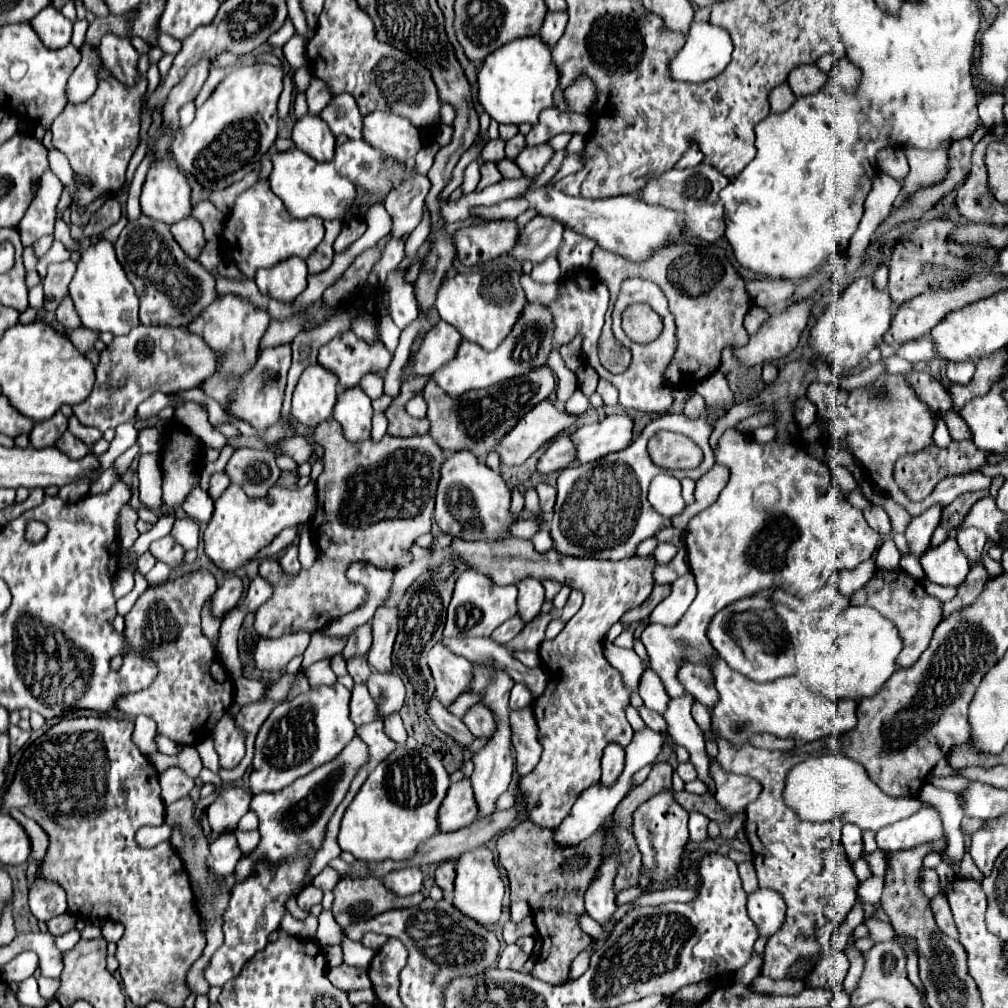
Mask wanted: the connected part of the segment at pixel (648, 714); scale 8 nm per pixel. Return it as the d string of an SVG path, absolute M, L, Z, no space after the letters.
M638 708L638 714L640 718L644 720L644 724L648 724L650 728L658 728L658 732L666 732L668 724L662 716L658 716L654 710L648 710L648 708Z

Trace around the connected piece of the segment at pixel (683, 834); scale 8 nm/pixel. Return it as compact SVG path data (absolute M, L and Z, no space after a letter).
M662 790L634 812L634 836L650 872L652 886L660 888L672 880L674 872L678 870L680 854L688 842L688 812L676 802L670 790Z

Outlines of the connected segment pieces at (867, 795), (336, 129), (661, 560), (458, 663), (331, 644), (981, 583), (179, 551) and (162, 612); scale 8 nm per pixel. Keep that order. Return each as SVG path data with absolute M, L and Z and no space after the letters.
M818 756L806 758L804 762L790 768L784 784L784 802L798 814L800 820L810 822L828 822L838 818L840 822L858 824L862 830L874 830L904 820L916 814L922 808L918 798L894 798L884 794L878 786L872 784L862 764L842 756Z
M338 94L334 102L320 112L320 118L332 126L332 134L346 134L352 140L362 138L362 114L350 94Z
M658 544L658 548L654 550L654 559L658 564L668 564L677 554L678 548L672 544Z
M438 642L428 652L428 666L436 682L438 700L442 700L442 704L450 706L462 692L466 692L472 674L472 664L466 658L450 652Z
M314 632L312 640L310 640L310 646L304 652L304 662L302 662L300 670L304 672L316 660L324 660L326 656L340 654L340 650L344 648L344 644L346 644L346 638L326 638L320 632Z
M974 562L970 574L968 574L966 580L958 586L958 594L954 596L954 600L950 600L950 602L946 602L946 604L942 606L944 616L948 616L950 612L954 612L954 610L958 610L958 608L970 606L970 604L980 596L980 592L984 590L984 586L986 586L988 580L990 580L990 576L988 576L986 568L982 566L982 562Z
M164 536L160 540L154 540L150 544L150 552L156 556L156 560L162 560L172 568L178 568L184 558L184 548L172 536Z
M198 568L176 580L168 580L166 584L148 588L136 600L132 610L126 614L126 630L124 630L126 638L132 642L132 646L136 648L138 654L154 656L154 660L158 662L160 674L150 688L142 690L142 692L120 696L116 706L118 706L118 710L122 710L126 716L132 716L132 718L138 714L146 714L148 718L152 718L156 722L158 734L168 736L182 746L196 746L204 738L208 738L210 732L214 730L214 724L224 716L224 712L228 712L228 708L232 704L232 680L230 680L230 676L226 676L226 672L218 664L216 652L214 652L210 640L204 636L202 626L200 626L200 612L202 612L204 600L210 598L214 594L214 590L216 590L216 578L206 568Z

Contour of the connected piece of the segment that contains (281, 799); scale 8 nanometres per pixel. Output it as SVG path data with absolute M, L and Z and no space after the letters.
M354 738L340 752L338 758L330 760L330 764L326 764L322 768L314 768L314 772L298 778L294 784L286 786L284 790L280 790L276 794L254 796L250 802L250 810L256 812L256 816L260 820L258 830L260 830L262 840L250 858L244 858L238 862L236 882L250 876L250 872L254 870L254 864L258 864L258 860L262 860L262 858L278 862L278 860L286 860L290 856L298 856L298 852L306 852L304 842L318 846L318 840L322 840L322 834L326 832L326 824L328 824L330 816L334 814L336 806L346 796L352 778L356 776L358 768L364 762L368 762L368 748L366 748L366 744L362 744L362 740Z

